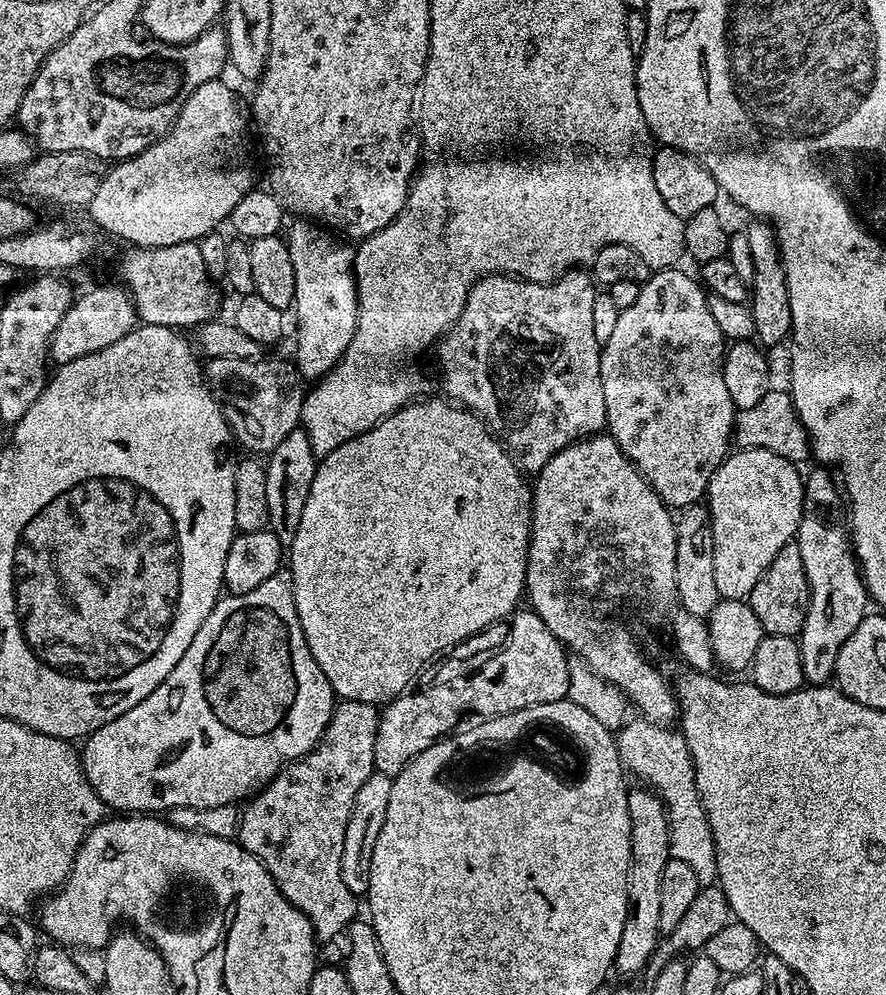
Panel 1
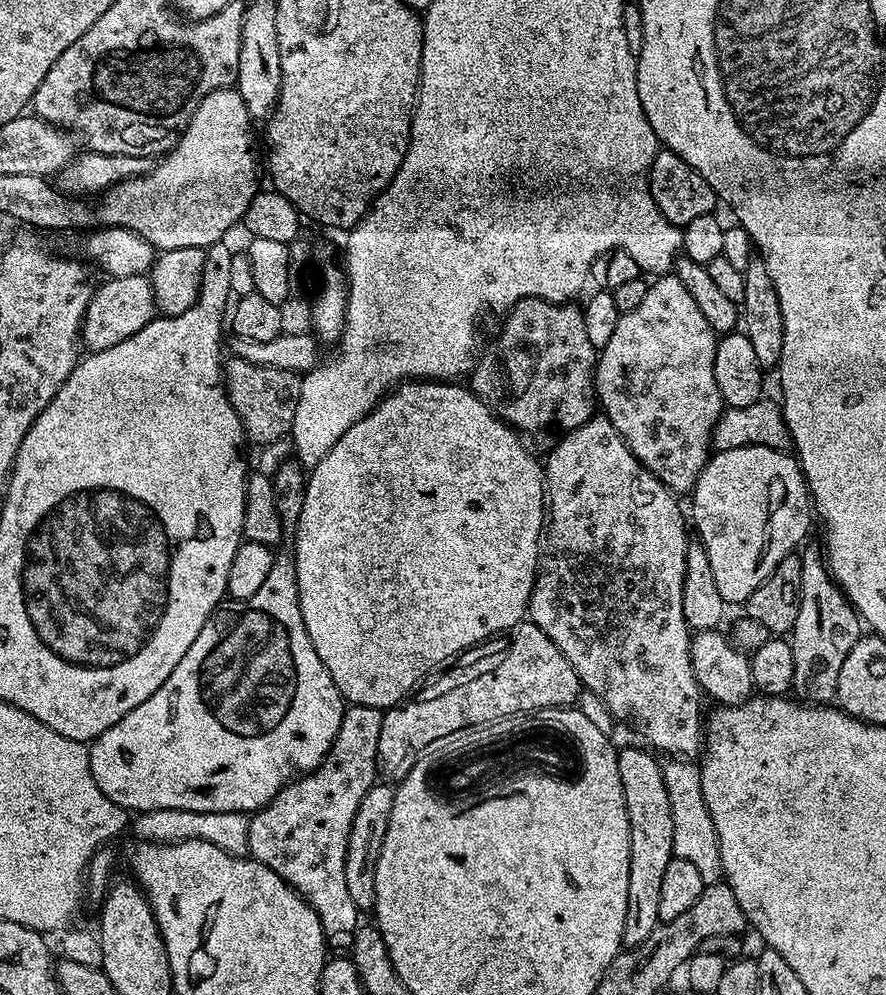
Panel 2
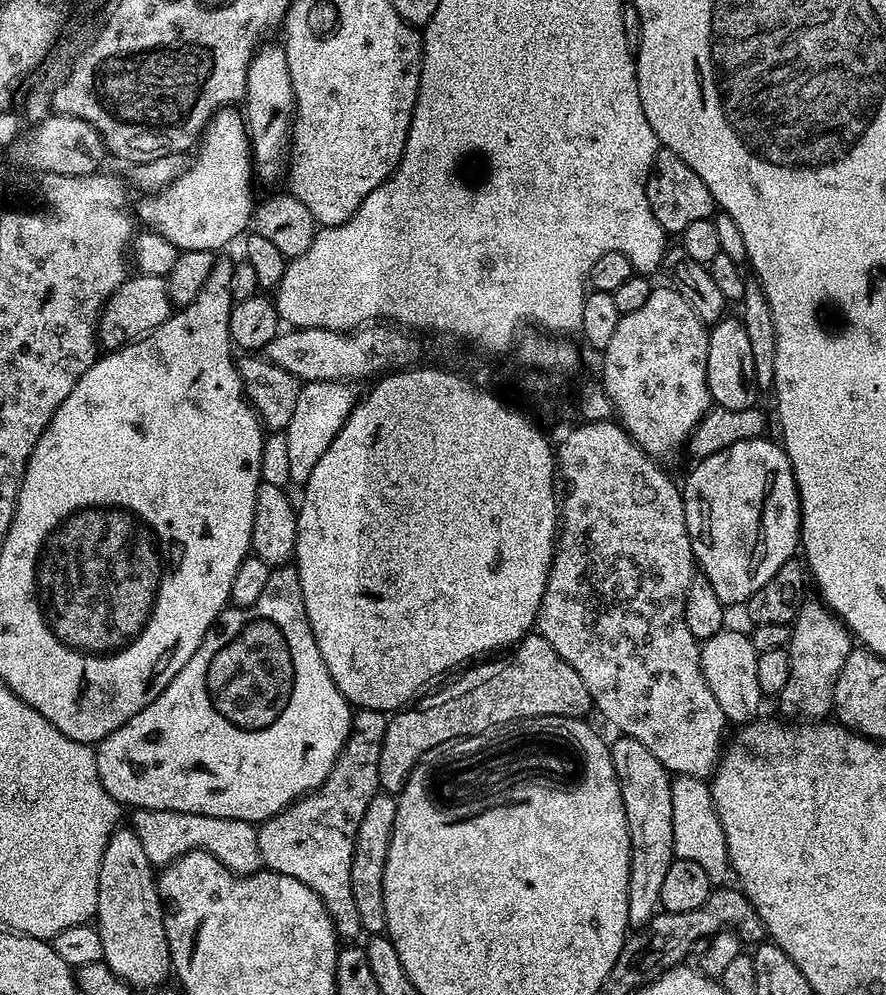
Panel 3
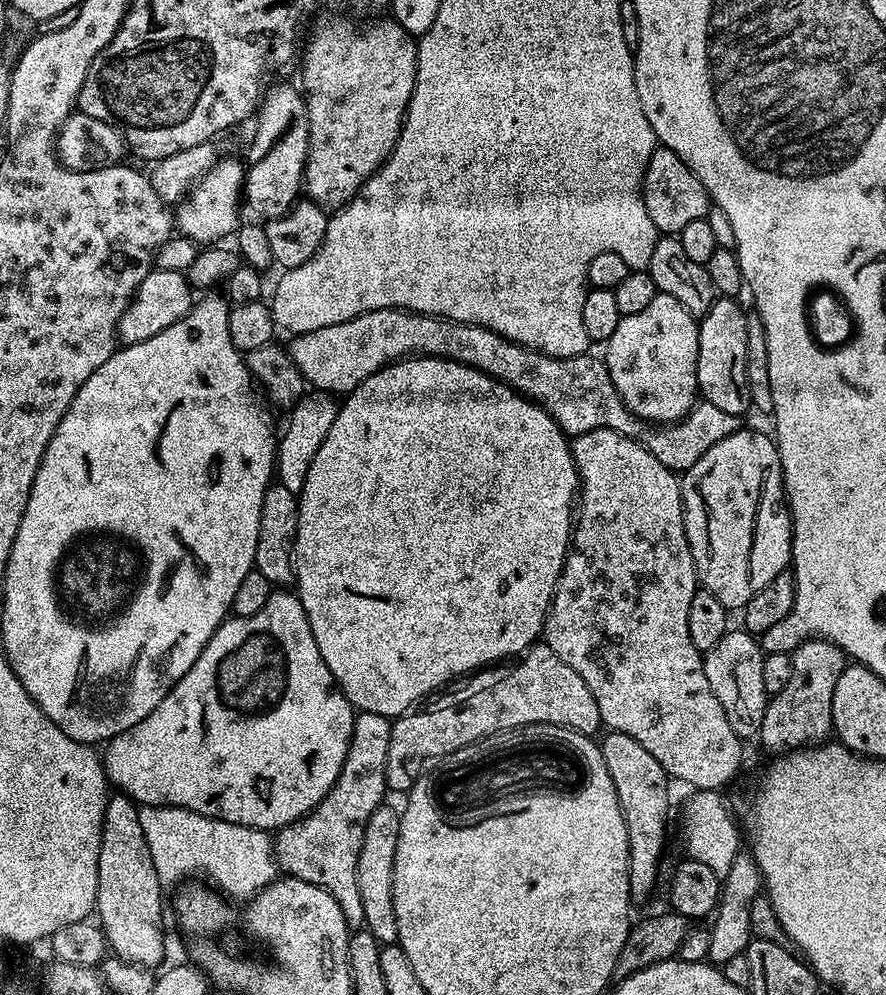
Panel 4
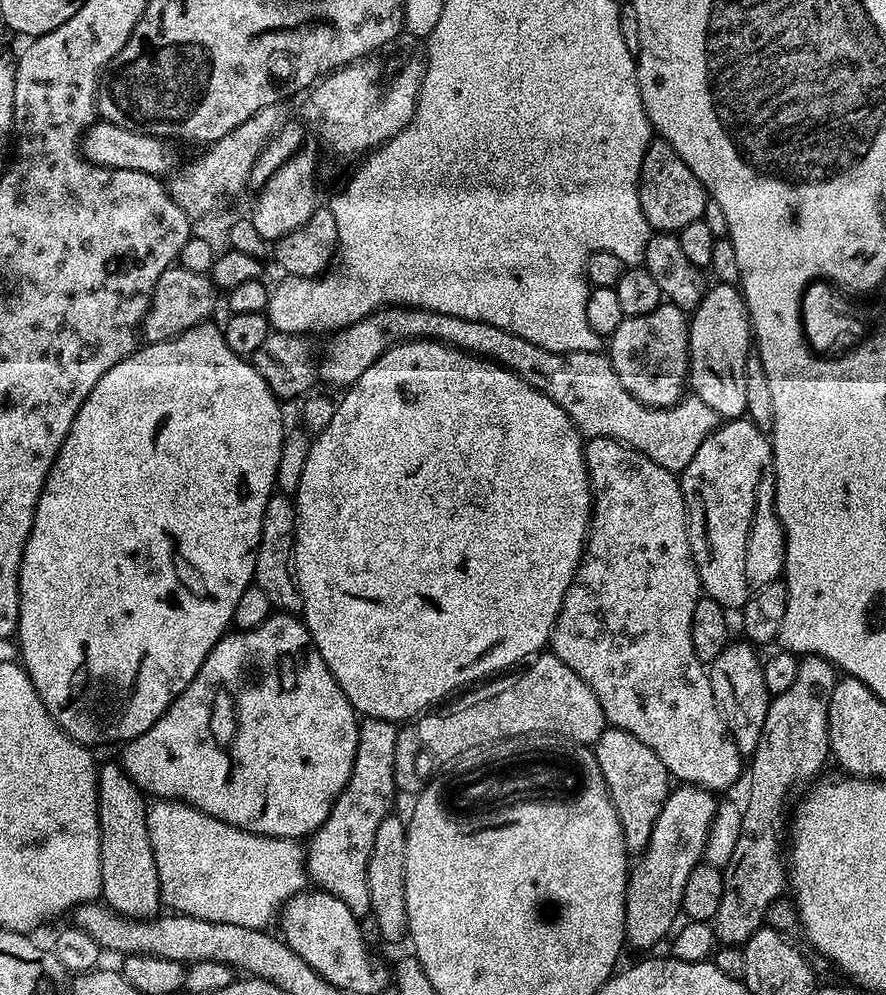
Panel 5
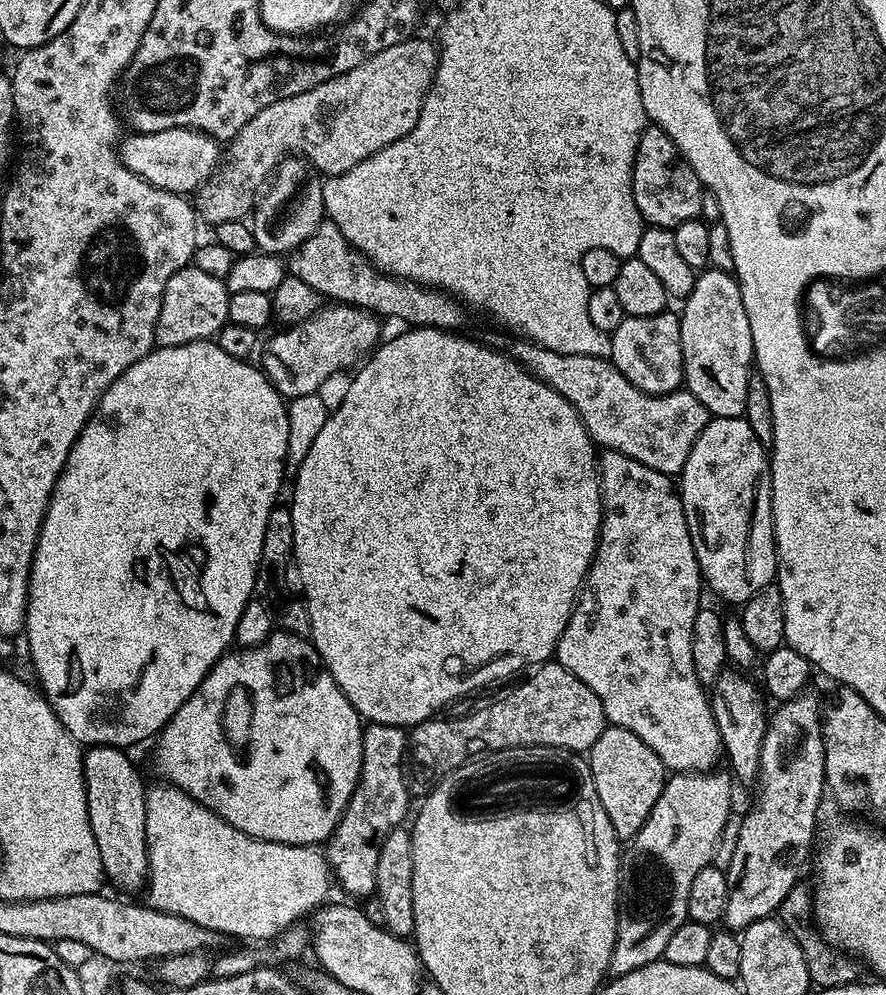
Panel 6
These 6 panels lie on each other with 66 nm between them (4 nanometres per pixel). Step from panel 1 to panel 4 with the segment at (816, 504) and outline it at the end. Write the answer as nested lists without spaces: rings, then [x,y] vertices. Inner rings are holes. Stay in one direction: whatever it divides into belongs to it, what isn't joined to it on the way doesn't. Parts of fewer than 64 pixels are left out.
[[[813,638],[790,653],[790,678],[783,690],[771,693],[758,741],[771,754],[787,754],[827,741],[832,732],[834,686],[846,667],[844,651],[828,640]]]

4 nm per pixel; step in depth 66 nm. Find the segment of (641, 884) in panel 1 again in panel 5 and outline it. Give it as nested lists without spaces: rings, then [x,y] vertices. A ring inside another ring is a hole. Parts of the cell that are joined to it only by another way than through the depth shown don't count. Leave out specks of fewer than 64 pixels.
[[[605,727],[604,733],[596,739],[594,751],[598,770],[602,770],[604,785],[608,787],[622,826],[624,844],[629,853],[639,854],[650,842],[650,834],[654,834],[654,824],[658,822],[658,814],[662,814],[662,806],[670,791],[666,766],[662,766],[662,758],[658,758],[646,742],[638,742],[634,734],[621,728]]]

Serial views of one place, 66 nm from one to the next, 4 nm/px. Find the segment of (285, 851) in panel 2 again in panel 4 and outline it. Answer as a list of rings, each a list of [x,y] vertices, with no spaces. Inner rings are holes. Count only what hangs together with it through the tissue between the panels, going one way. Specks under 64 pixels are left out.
[[[360,712],[352,726],[352,741],[334,786],[318,806],[302,819],[279,829],[274,836],[276,863],[281,873],[310,882],[334,897],[342,906],[349,929],[364,928],[362,897],[358,894],[358,854],[370,814],[385,803],[386,750],[390,750],[392,720],[382,714]]]

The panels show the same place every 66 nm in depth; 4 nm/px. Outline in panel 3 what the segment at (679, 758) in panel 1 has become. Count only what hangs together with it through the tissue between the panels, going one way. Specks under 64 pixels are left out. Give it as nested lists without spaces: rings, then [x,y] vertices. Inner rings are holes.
[[[676,776],[672,782],[672,801],[675,859],[698,862],[698,866],[706,870],[706,878],[710,878],[713,886],[727,885],[730,880],[730,865],[726,850],[726,834],[722,834],[722,822],[716,813],[709,781],[693,776]]]

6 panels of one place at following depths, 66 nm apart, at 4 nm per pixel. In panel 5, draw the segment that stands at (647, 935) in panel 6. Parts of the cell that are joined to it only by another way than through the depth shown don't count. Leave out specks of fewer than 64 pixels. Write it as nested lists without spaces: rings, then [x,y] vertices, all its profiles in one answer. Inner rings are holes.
[[[676,786],[671,789],[654,824],[650,842],[639,853],[640,860],[631,865],[626,890],[626,922],[624,931],[629,945],[652,948],[667,937],[682,912],[682,890],[690,870],[701,863],[708,828],[716,813],[717,797],[699,786]],[[680,787],[680,788],[676,788]],[[676,920],[676,921],[675,921]],[[673,923],[673,924],[672,924]]]

